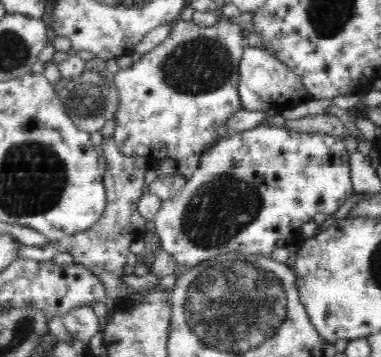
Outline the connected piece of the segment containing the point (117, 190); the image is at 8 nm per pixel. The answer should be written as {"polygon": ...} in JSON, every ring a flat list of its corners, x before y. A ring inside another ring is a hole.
{"polygon":[[113,137,104,138,101,151,106,159,104,174,104,187,107,193,107,203,104,206,106,211,103,211,96,225,91,225,92,229,88,228,86,241,80,241,78,247,70,249,69,253,74,255,75,263,88,268,92,274,96,274,102,280,106,288,106,297,115,296,115,301,118,302,130,293,130,289,120,278,124,274,123,265,130,252,128,248,134,240,141,238,145,233,146,224,150,222,139,214,137,203,142,192,148,190,149,185,144,185,144,174,152,165,147,158,125,156,118,150]]}

